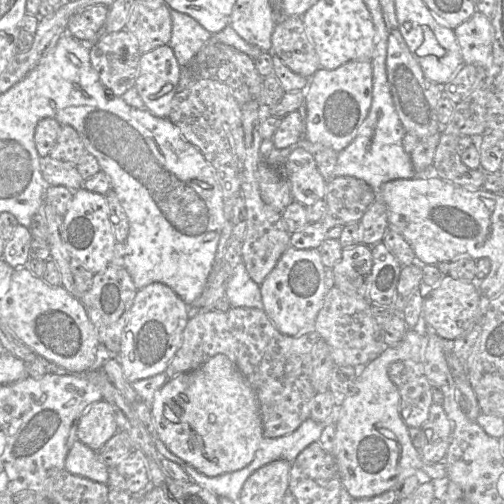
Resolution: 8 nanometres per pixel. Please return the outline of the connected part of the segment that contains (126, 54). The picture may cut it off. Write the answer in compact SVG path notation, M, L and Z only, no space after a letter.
M126 30L104 33L90 49L90 60L102 84L116 96L135 86L142 52L136 36Z

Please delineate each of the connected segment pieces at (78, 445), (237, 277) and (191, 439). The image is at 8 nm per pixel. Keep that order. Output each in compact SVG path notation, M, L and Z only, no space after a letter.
M75 440L66 459L65 470L89 478L93 481L107 484L110 468L99 458L98 453L80 440Z
M243 261L236 267L230 277L225 296L231 307L258 309L263 309L264 307L260 285L251 279Z
M216 354L197 369L168 379L150 409L156 432L167 448L206 476L244 468L263 438L257 394L225 354Z

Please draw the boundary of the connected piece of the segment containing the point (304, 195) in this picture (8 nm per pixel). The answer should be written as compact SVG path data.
M303 147L295 148L283 166L294 201L310 206L324 200L327 180L319 172L309 150Z

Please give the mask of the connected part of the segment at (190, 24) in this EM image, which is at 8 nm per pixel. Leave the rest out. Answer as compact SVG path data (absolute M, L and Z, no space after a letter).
M170 8L172 36L169 45L180 66L190 64L194 56L210 39L212 33L193 17Z

